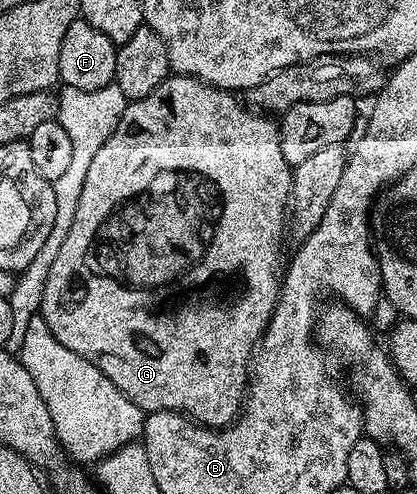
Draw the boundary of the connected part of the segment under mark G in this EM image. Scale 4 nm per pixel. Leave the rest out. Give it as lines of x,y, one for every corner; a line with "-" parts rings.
171,74
166,77
163,84
156,86
156,90
152,90
152,94
127,103
116,130
112,130
108,142
104,142
104,146
100,146
96,158
92,158
92,163
88,165
88,175
84,177
84,190
80,190
80,202
76,205
76,218
72,218
72,227
68,230
68,238
64,238
64,242
60,242
60,250
56,253
56,258
49,261
47,268
50,269
47,270
46,281
42,284
42,308
40,308
40,315
44,318
50,333
56,338
56,342
60,342
60,346
72,350
72,354
83,356
85,360
92,361
96,366
96,370
100,370
100,374
104,374
104,378
108,378
108,382
112,382
112,386
116,386
116,390
120,390
126,395
137,408
142,409
143,413
181,412
183,416
193,420
194,423
215,430
229,428
238,419
244,407
252,357
257,349
258,341
266,332
266,327
272,318
274,307
278,301
278,294
282,291
280,277
283,275
284,268
281,263
278,265
278,251
282,248
282,236
284,240
288,232
290,173
292,171
292,165
284,158
284,150
280,150
279,125
275,121
273,124
270,121
273,119
269,115
259,114
253,107
247,106
241,99
238,101
234,96
237,95
233,91
205,84
202,80
197,80
191,76

